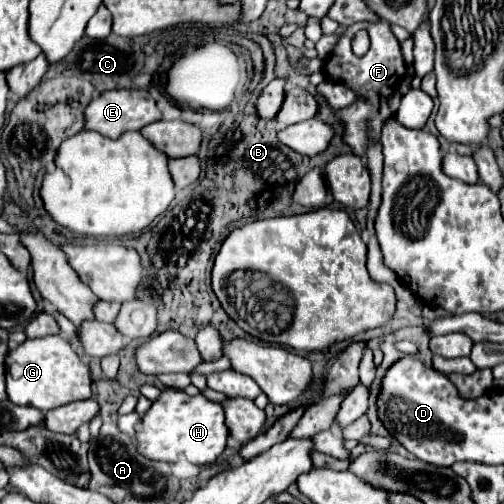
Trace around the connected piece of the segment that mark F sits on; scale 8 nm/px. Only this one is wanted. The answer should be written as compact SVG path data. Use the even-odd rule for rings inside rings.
M377 20L377 24L353 24L345 30L345 34L341 36L341 40L337 42L337 46L333 48L331 56L327 58L325 66L325 76L333 82L343 82L347 84L351 90L357 92L359 100L345 108L345 110L339 110L337 116L339 120L345 124L345 142L353 148L355 154L363 156L365 154L365 148L371 140L379 140L381 136L381 126L383 126L383 120L387 120L391 116L391 110L387 106L387 100L389 96L399 88L399 82L403 80L405 76L405 62L401 58L401 48L399 48L399 40L393 36L393 30L389 28L387 22L383 20ZM359 30L367 30L369 34L369 40L371 40L371 46L369 46L369 52L365 56L355 56L351 52L351 42L353 42L353 36L359 32Z

